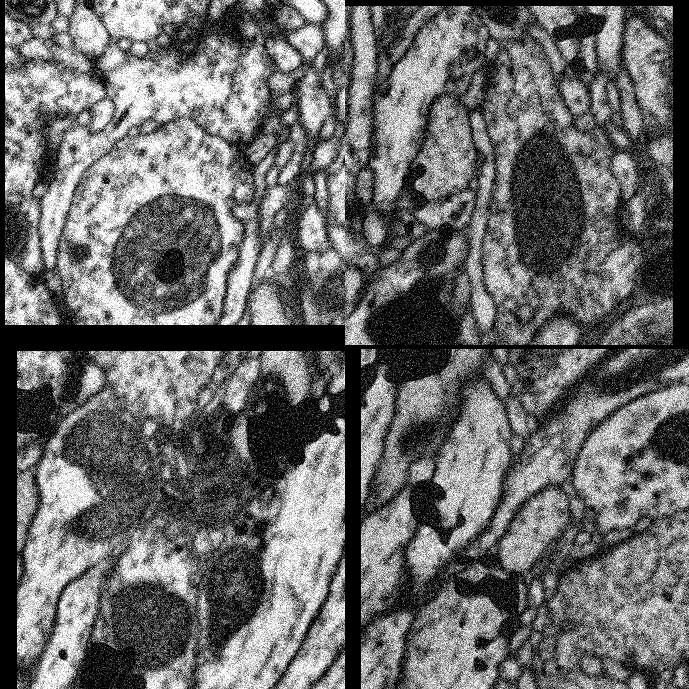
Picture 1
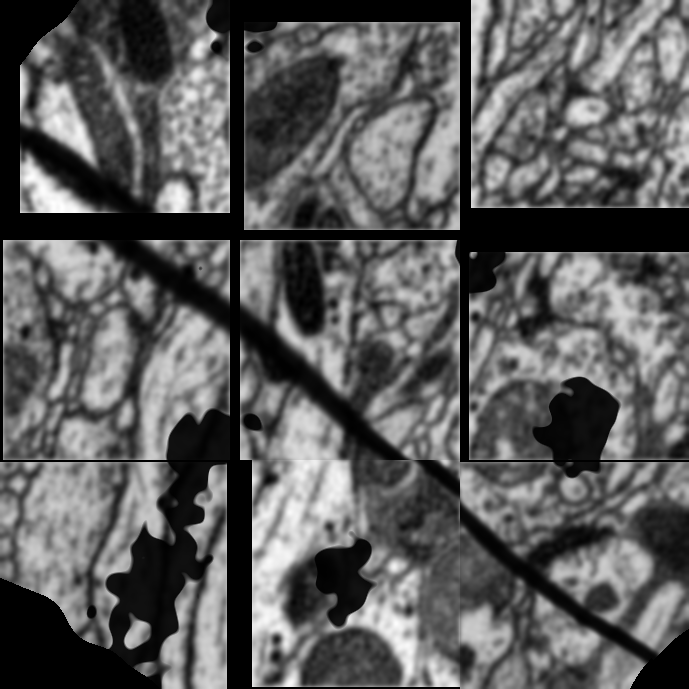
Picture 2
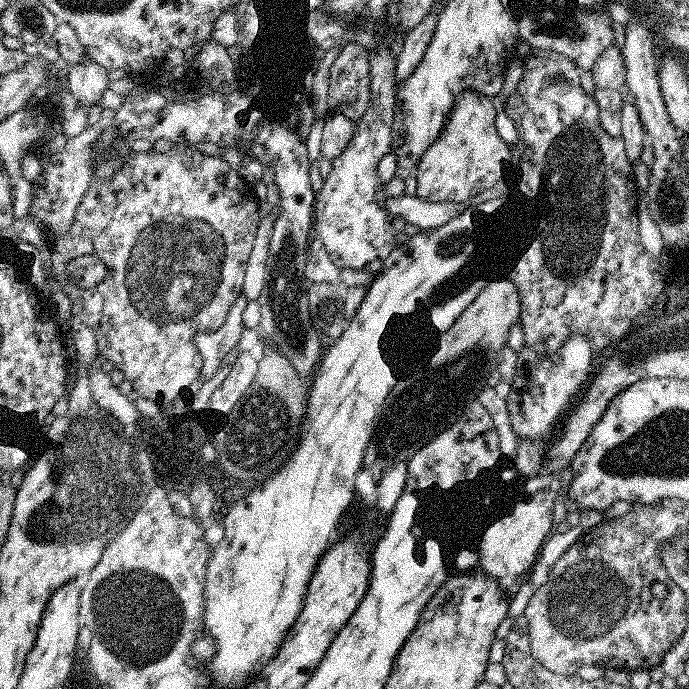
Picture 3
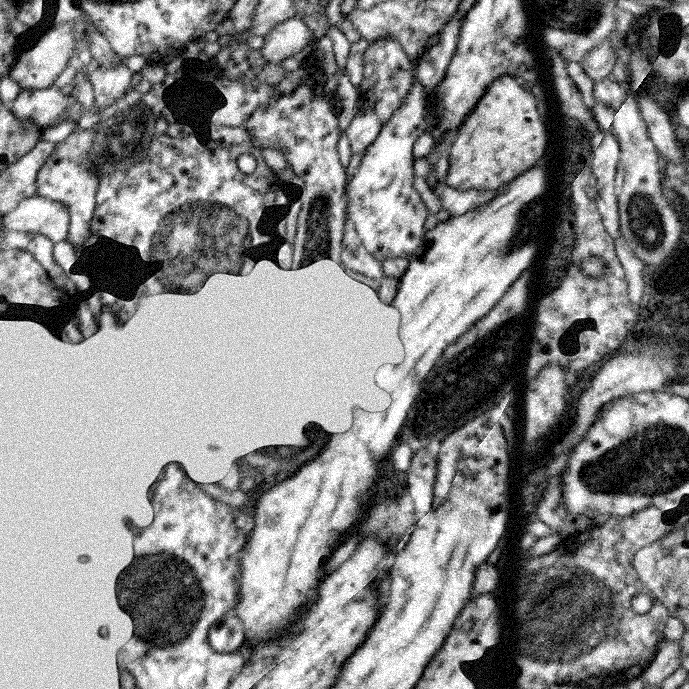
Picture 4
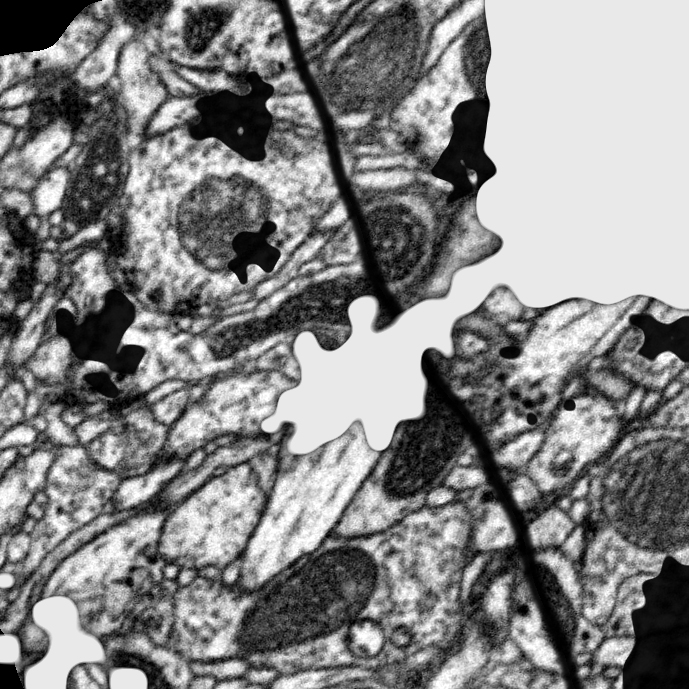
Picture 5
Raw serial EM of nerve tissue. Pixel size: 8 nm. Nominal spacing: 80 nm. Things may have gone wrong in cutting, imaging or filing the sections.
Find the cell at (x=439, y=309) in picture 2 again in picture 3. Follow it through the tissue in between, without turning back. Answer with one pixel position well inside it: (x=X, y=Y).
(x=319, y=269)

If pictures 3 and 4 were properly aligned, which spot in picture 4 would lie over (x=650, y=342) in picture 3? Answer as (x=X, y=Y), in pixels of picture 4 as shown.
(x=626, y=357)

